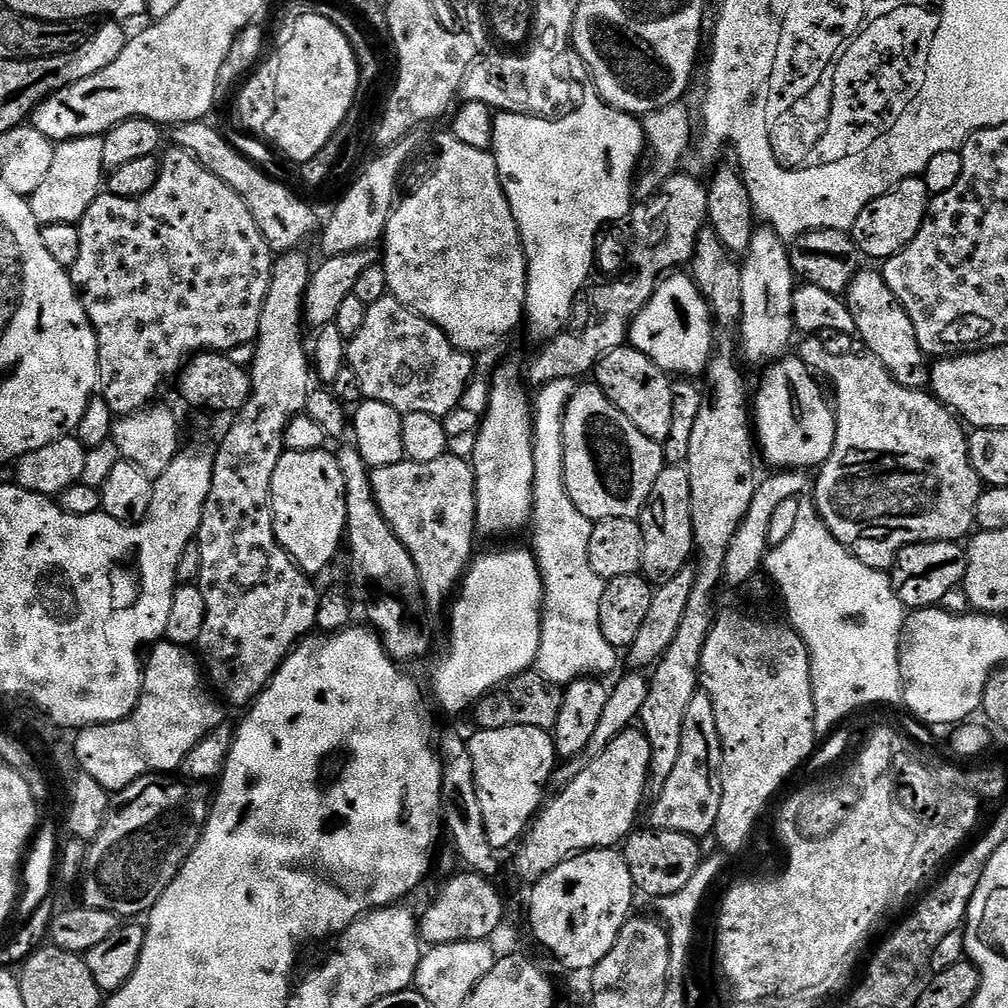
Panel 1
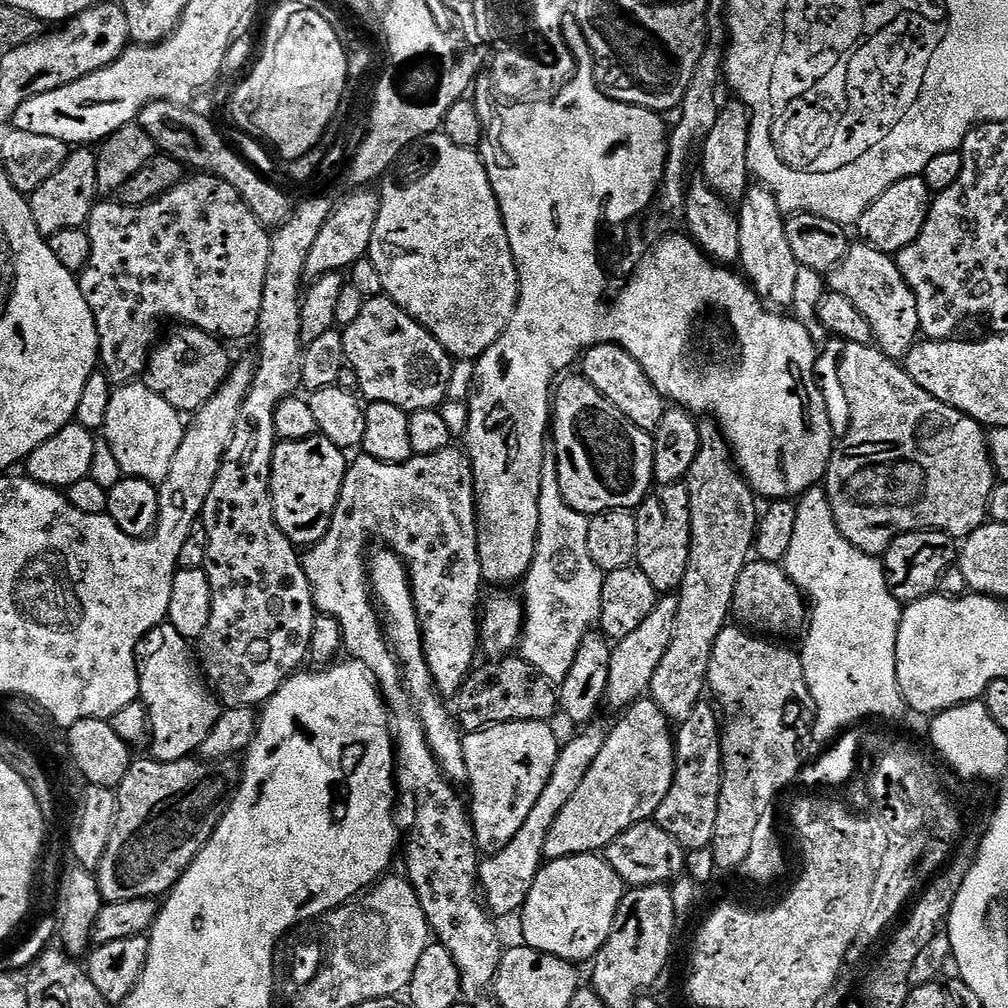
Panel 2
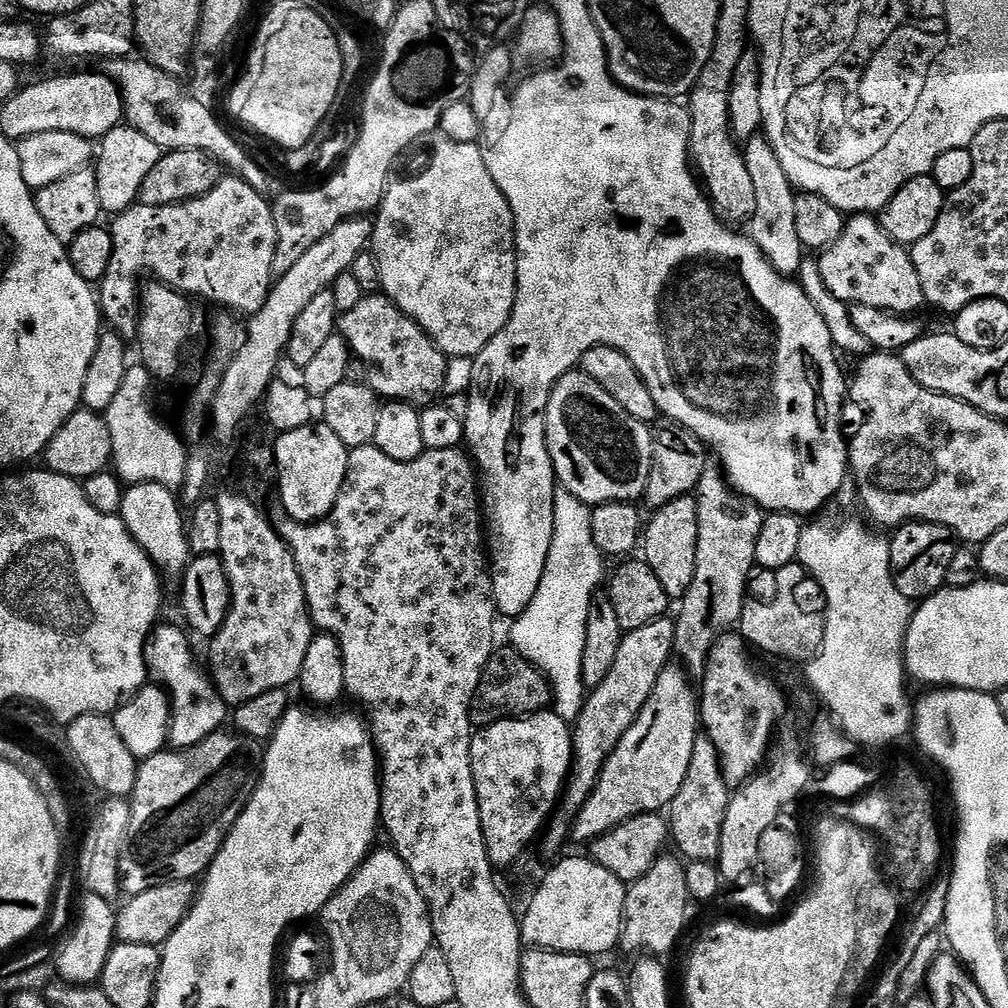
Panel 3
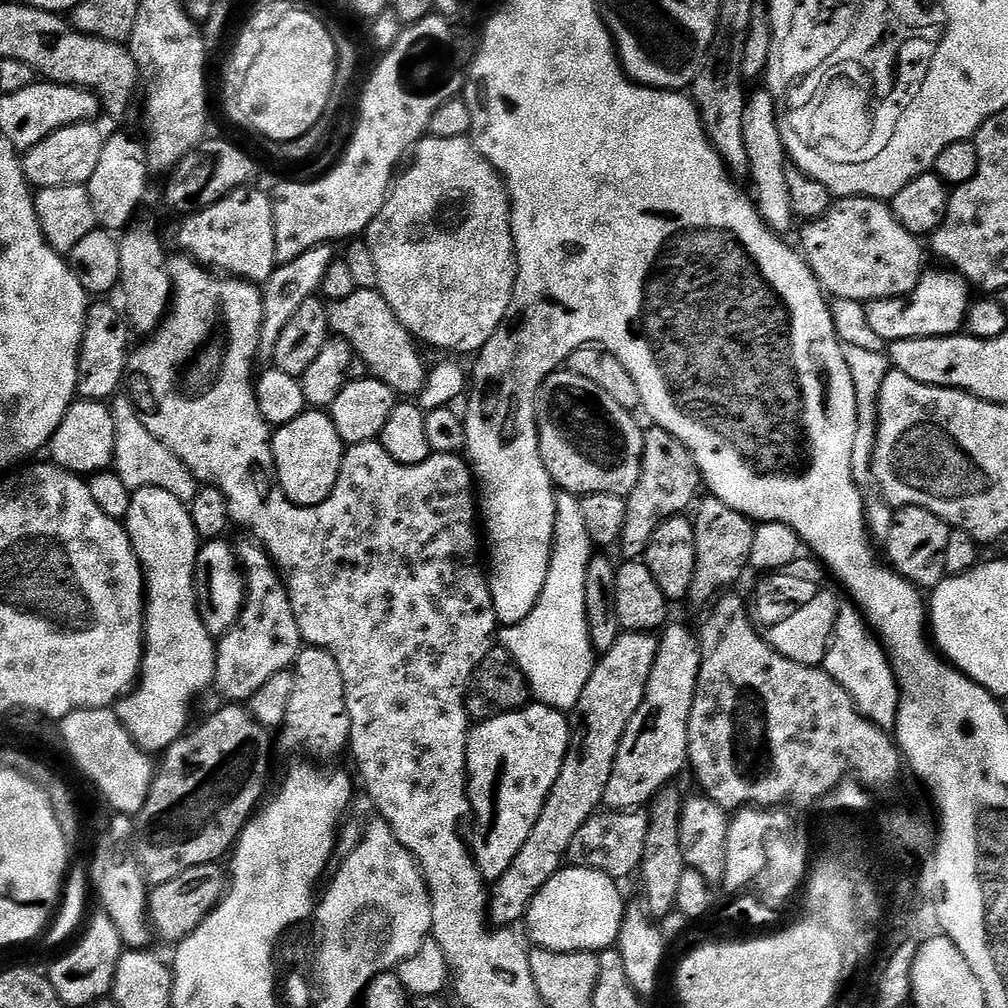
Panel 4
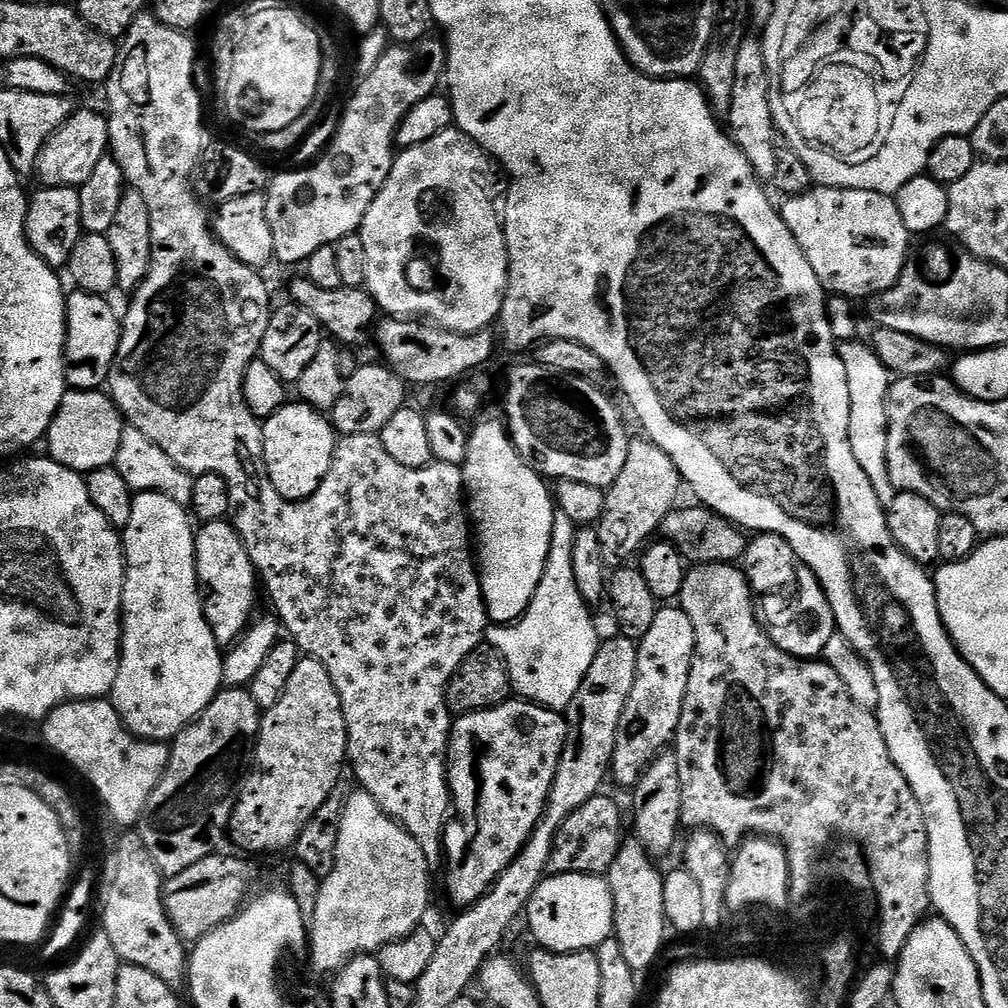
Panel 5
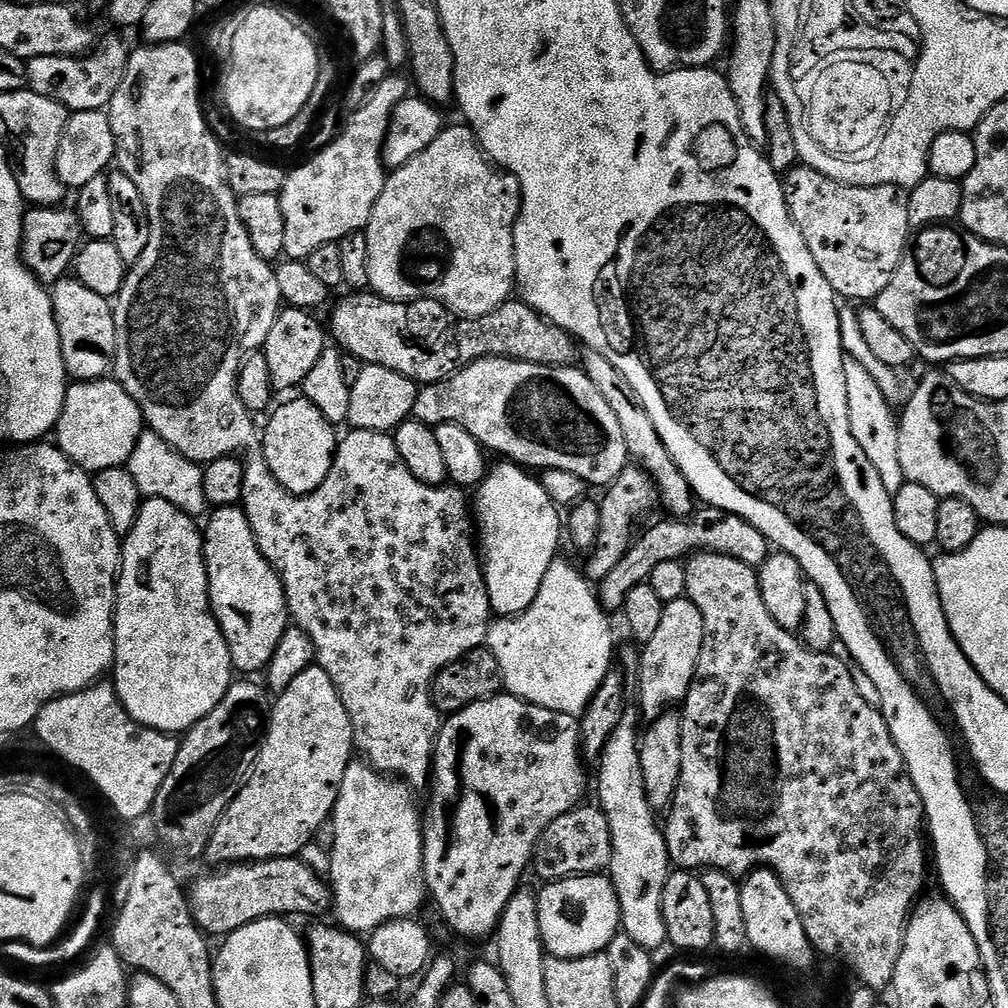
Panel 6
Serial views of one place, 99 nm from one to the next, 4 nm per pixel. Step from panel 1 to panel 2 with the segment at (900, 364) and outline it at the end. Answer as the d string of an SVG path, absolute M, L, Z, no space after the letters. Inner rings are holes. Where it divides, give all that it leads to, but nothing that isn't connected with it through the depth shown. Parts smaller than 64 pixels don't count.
M863 242L849 247L848 256L838 267L827 273L826 284L831 291L842 294L858 306L862 318L872 327L875 343L885 356L903 361L921 335L918 302L914 290L902 278L900 268L889 253Z

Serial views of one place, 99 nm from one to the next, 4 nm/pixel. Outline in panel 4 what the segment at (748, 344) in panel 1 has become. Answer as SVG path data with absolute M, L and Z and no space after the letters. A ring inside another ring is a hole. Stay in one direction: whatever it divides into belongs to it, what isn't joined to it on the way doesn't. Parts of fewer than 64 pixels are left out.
M760 90L744 101L742 114L742 138L746 138L746 158L752 188L756 191L754 203L761 220L777 234L788 234L794 223L790 206L790 190L786 186L786 174L790 167L790 157L784 151L782 134L776 121L776 101L766 90Z

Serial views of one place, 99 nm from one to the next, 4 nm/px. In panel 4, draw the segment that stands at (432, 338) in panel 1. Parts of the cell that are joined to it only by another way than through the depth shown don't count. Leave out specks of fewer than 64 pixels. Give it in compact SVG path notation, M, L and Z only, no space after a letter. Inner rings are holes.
M357 288L350 298L328 304L328 327L339 339L350 342L353 353L362 358L371 379L381 380L400 398L419 397L428 368L420 357L417 341L398 322L386 298L376 288Z

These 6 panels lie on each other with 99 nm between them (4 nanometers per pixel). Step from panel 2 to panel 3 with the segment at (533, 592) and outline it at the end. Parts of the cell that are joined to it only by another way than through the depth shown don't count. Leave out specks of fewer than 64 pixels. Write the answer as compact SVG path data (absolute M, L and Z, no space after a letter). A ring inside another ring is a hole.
M552 486L548 490L548 544L542 546L540 569L534 574L532 591L516 611L511 613L508 624L507 647L511 648L530 666L534 666L546 678L548 689L552 695L551 711L564 712L574 704L574 677L576 675L576 655L579 646L579 631L582 630L582 618L586 618L586 610L604 591L606 565L598 554L594 554L594 546L590 546L588 533L588 512L581 508L564 493L561 488Z

